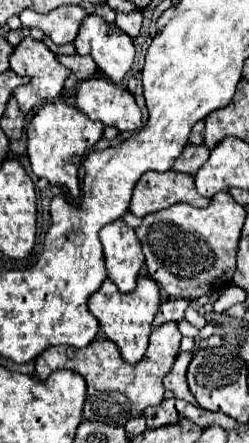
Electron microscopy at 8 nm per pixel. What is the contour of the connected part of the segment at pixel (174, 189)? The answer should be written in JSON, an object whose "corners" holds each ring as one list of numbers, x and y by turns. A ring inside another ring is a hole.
{"corners":[[149,171,135,185,133,199,129,211,137,217,145,217,149,213,161,211,175,203,189,203,193,207,207,207,209,199,197,193,193,175,175,173,175,171]]}

